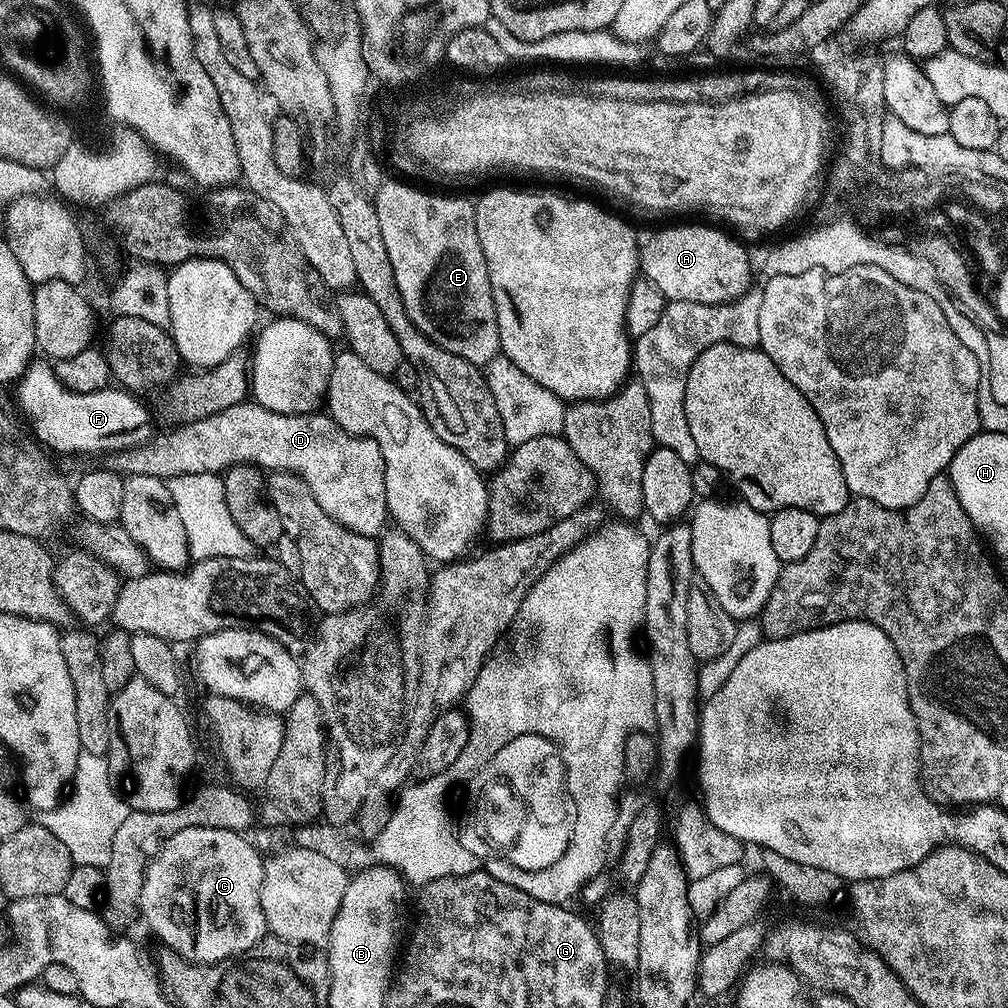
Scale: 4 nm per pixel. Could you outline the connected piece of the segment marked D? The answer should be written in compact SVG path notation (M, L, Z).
M245 398L239 404L210 414L201 420L172 427L176 428L162 433L161 436L160 433L153 435L148 443L140 444L137 448L113 452L107 457L106 467L125 477L157 476L159 480L167 482L173 476L182 474L206 474L207 472L223 474L236 464L255 464L261 470L293 472L295 476L301 476L306 486L310 486L310 494L318 498L318 506L322 506L322 510L326 510L330 518L354 530L354 534L376 538L385 531L389 523L384 459L382 450L378 450L378 442L374 442L369 436L355 436L342 430L342 426L338 426L338 422L334 422L327 414L321 414L319 411L306 414L278 414L274 410L266 410L266 406L257 404L251 398Z

